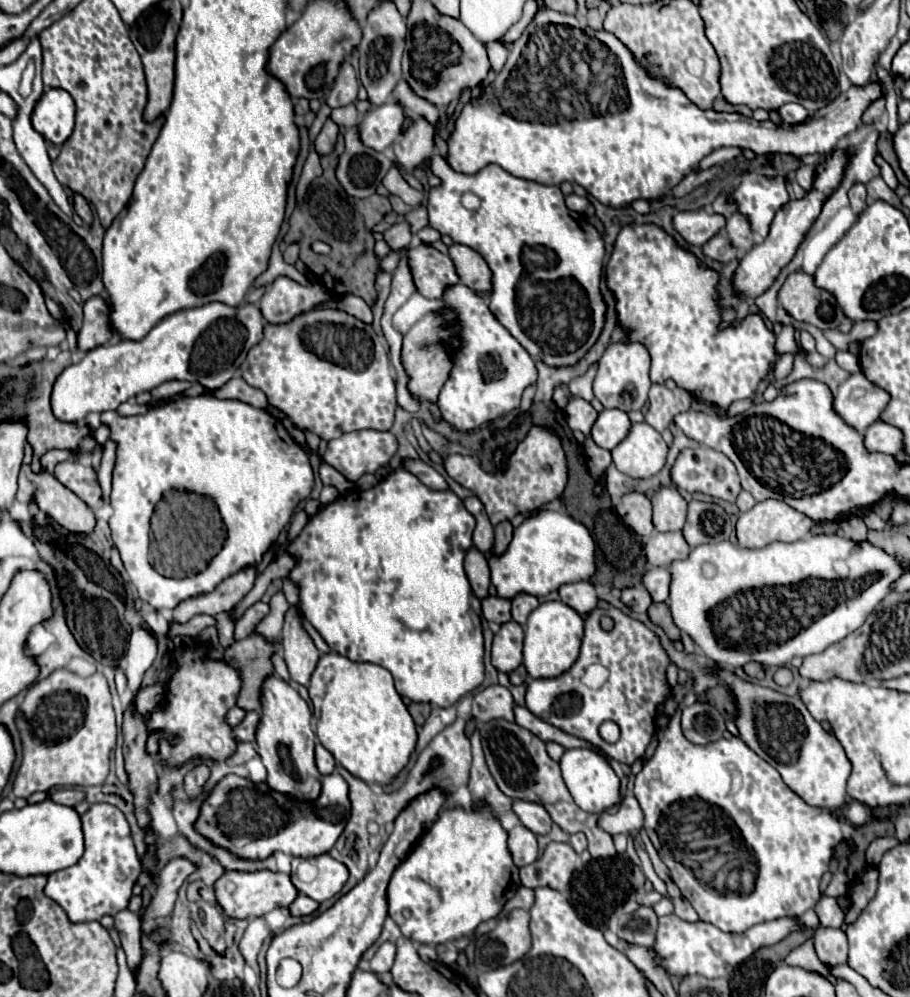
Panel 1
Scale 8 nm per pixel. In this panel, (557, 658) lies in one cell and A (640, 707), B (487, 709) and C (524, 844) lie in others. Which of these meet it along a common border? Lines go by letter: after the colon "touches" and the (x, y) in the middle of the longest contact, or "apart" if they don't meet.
A: touches (572, 664)
B: apart
C: apart

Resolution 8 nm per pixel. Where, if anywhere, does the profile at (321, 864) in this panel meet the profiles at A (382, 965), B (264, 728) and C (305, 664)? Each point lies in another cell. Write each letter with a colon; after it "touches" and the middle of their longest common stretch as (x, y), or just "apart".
A: apart
B: apart
C: apart

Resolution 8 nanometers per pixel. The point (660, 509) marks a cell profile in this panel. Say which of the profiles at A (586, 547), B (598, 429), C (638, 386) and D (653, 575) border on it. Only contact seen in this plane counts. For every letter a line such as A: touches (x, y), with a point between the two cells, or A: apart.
A: apart
B: apart
C: apart
D: apart

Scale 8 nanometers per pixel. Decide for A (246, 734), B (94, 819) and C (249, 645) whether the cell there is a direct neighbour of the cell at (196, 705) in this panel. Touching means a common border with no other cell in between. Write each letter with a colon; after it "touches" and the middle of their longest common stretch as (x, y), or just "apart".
A: touches (232, 735)
B: apart
C: touches (238, 677)

